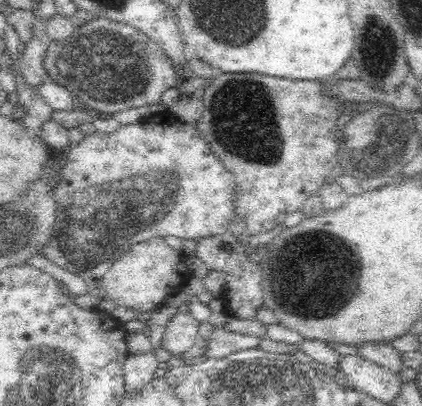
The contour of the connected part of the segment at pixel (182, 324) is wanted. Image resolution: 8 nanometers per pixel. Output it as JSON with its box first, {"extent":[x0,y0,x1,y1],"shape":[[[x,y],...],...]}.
{"extent":[161,309,201,356],"shape":[[[181,309],[168,323],[161,338],[161,346],[173,356],[188,352],[196,343],[196,333],[201,326],[185,309]]]}

